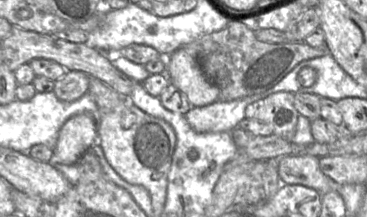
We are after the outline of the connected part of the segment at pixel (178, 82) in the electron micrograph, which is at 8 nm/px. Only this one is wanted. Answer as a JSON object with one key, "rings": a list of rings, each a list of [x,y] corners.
{"rings":[[[193,42],[169,56],[167,77],[169,83],[185,93],[192,107],[207,106],[219,100],[219,88],[205,76]]]}

